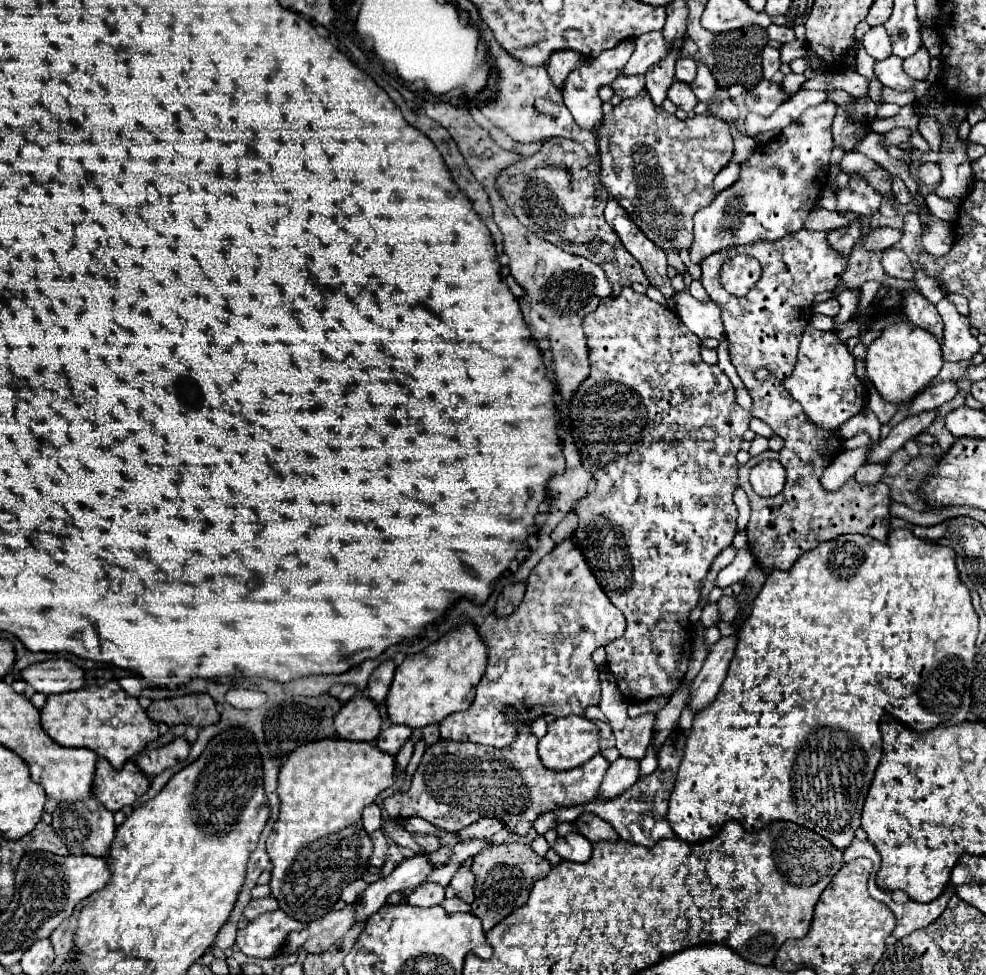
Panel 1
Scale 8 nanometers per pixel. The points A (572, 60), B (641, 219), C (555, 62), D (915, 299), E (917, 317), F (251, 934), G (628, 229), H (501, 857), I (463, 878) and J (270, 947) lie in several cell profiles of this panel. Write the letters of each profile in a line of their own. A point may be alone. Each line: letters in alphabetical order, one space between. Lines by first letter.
A C
B
D E
F J
G
H
I

